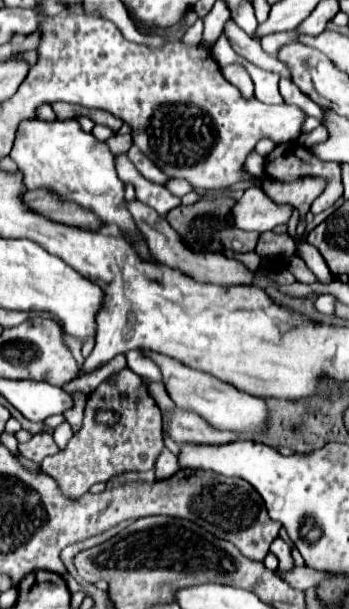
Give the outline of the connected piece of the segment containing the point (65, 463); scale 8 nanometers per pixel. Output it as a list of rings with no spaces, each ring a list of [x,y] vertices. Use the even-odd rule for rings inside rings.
[[[125,367],[117,375],[107,377],[87,397],[81,429],[69,439],[63,451],[55,453],[53,457],[45,457],[41,469],[43,473],[55,477],[61,493],[67,495],[67,499],[79,499],[95,483],[107,483],[111,477],[117,477],[127,471],[153,469],[161,447],[161,411],[155,399],[151,397],[145,381]],[[97,409],[111,409],[119,413],[119,421],[115,425],[99,425],[99,421],[95,421]]]

